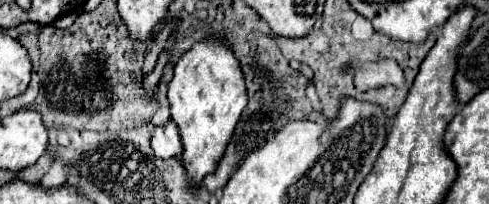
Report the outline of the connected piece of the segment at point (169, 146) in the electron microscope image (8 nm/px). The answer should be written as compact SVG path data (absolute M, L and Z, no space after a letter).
M168 121L162 127L156 127L156 133L152 137L152 149L154 149L154 155L160 159L182 157L184 147L180 145L180 131L176 129L174 121Z

